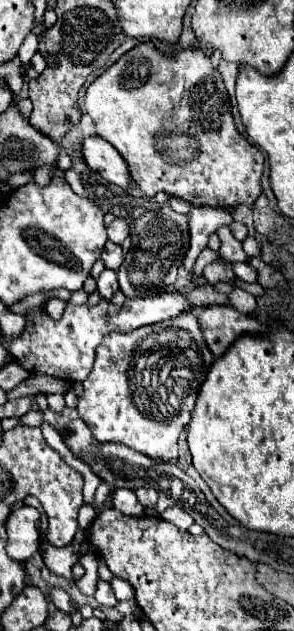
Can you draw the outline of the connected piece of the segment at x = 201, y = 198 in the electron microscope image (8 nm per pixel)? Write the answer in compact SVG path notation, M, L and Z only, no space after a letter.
M139 43L125 53L129 57L129 79L117 79L121 71L121 59L101 73L87 89L83 107L95 123L99 137L109 141L129 165L131 179L141 191L153 197L157 191L185 199L197 207L233 207L253 205L261 193L263 155L261 151L243 139L233 123L227 89L221 73L213 67L209 55L199 47L189 47L175 57L159 53L151 43Z

